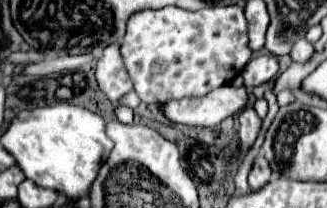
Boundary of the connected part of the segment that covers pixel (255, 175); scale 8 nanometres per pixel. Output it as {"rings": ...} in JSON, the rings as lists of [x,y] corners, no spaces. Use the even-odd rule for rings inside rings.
{"rings":[[[258,156],[258,158],[254,160],[254,166],[252,166],[250,176],[248,176],[250,186],[252,186],[254,190],[258,190],[258,188],[262,188],[264,184],[268,184],[270,176],[272,176],[272,170],[270,170],[268,162],[266,162],[262,156]]]}

